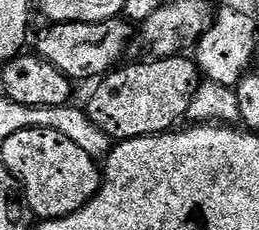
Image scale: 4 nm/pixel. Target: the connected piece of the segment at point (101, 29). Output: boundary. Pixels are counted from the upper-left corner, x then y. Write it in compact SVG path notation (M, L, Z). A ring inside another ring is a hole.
M121 16L102 22L54 22L46 27L37 38L37 57L55 64L55 68L74 80L97 80L108 74L122 61L123 50L135 38L134 27Z

